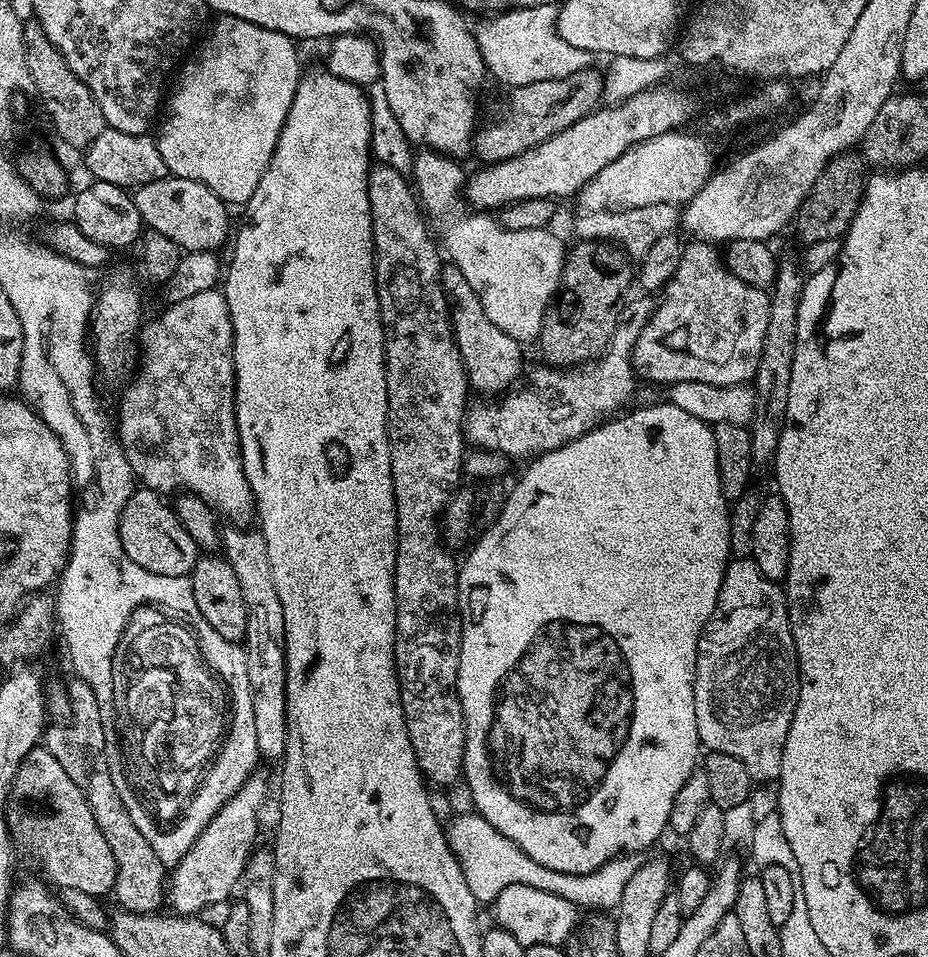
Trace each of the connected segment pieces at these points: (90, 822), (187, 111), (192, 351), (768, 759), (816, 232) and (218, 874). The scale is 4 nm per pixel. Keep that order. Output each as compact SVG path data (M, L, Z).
M43 746L34 747L18 766L17 776L20 780L48 780L48 796L44 796L48 800L48 824L40 824L40 836L32 836L32 848L27 855L36 859L37 866L45 872L43 875L57 889L73 887L97 898L104 898L107 892L109 895L116 887L114 850L102 838L86 798L79 794L64 796L64 784L65 788L71 785L72 779L62 770L58 758Z
M220 16L217 21L212 33L205 38L196 61L189 68L179 69L180 77L178 72L176 89L173 92L171 89L167 97L166 111L158 124L160 136L155 137L155 142L171 175L202 182L229 206L244 206L254 190L258 190L266 166L270 166L274 146L278 146L286 114L296 87L300 85L302 69L300 56L296 53L298 44L292 36L278 30L266 30L254 22L233 16Z
M211 288L202 294L193 294L191 298L182 298L182 302L168 304L161 316L156 316L152 321L145 323L138 333L138 364L140 369L132 380L132 385L124 392L124 398L120 402L120 434L118 441L124 448L125 456L129 459L132 471L135 472L137 481L143 487L159 490L161 493L175 493L177 490L193 492L198 498L202 498L225 521L233 520L233 525L248 526L254 520L256 502L252 498L250 482L244 473L244 459L240 456L240 439L238 438L238 426L236 425L236 371L232 361L232 323L230 322L230 310L226 306L226 298L223 291Z
M751 558L745 560L733 559L728 565L726 574L722 578L722 590L718 590L718 602L714 606L714 614L708 619L703 632L700 633L698 650L696 651L696 677L694 678L694 718L698 726L700 743L705 749L722 754L730 754L738 758L752 775L753 781L779 781L782 770L782 750L786 746L786 734L790 730L790 722L794 718L794 710L800 693L800 663L796 661L796 647L788 621L788 597L785 589L777 581L768 580L758 570L756 561Z
M844 151L833 157L796 212L794 229L801 245L843 237L856 216L860 199L864 196L865 183L866 165L859 151Z
M253 772L247 782L225 801L194 846L173 867L168 882L168 900L179 915L197 915L206 906L224 899L227 901L234 886L239 885L258 834L260 808L268 794L268 780L262 772Z

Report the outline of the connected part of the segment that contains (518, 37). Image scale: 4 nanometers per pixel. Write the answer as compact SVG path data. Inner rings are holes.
M546 2L533 8L514 8L493 15L485 24L475 25L478 50L484 59L489 77L501 80L507 86L519 86L530 82L546 82L554 78L566 78L578 74L578 70L593 63L593 53L570 46L556 29L557 5Z

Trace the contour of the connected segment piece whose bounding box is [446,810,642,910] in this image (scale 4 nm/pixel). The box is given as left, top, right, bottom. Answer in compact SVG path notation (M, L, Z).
M475 810L453 815L446 824L446 835L452 853L456 855L462 874L466 878L466 886L470 886L470 894L474 894L474 898L484 906L491 905L498 894L506 890L506 886L521 884L534 886L534 890L546 890L550 894L558 894L577 906L585 904L588 908L594 906L612 910L617 907L626 884L642 863L639 855L625 854L606 861L603 866L590 874L555 872L534 862L530 854L523 852L498 830L494 830L494 826L490 826L490 822L486 822L486 818L482 818Z

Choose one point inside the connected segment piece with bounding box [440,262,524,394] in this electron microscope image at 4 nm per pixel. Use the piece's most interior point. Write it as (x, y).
(492, 359)

